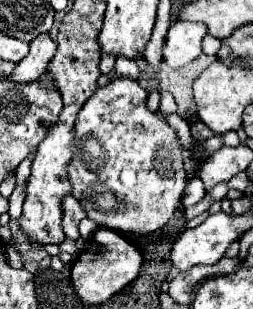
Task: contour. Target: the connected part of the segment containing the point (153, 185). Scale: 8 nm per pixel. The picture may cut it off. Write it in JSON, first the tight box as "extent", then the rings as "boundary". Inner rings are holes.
{"extent":[69,77,187,235],"boundary":[[[117,77],[113,81],[109,81],[105,87],[99,87],[93,97],[85,103],[85,107],[79,111],[77,115],[77,123],[75,123],[75,143],[73,143],[73,161],[69,163],[69,179],[73,185],[73,197],[81,203],[81,207],[87,211],[87,217],[97,221],[101,227],[113,229],[113,231],[121,231],[123,235],[147,235],[157,231],[159,227],[163,227],[169,217],[175,213],[175,209],[181,205],[181,195],[183,189],[187,185],[187,173],[183,169],[183,155],[177,147],[177,135],[175,131],[159,117],[155,117],[149,107],[147,107],[147,91],[139,85],[137,79],[133,77]]]}

